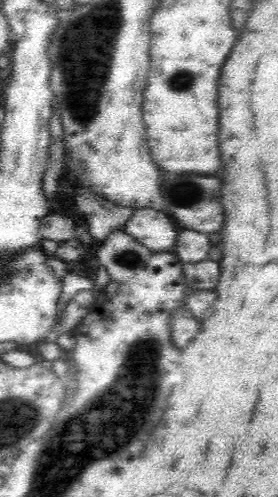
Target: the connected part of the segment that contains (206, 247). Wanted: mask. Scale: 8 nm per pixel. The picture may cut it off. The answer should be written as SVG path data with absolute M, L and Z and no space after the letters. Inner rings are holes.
M180 228L180 236L178 236L172 252L186 264L204 262L204 260L208 260L208 254L212 250L212 244L210 244L208 236L210 234Z

